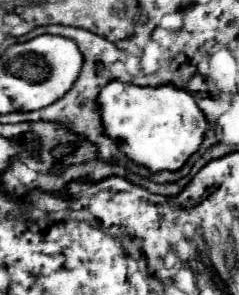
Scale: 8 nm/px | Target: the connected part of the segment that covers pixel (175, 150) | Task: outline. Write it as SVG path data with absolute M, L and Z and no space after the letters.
M112 81L96 97L100 121L104 133L116 139L120 151L136 165L146 167L152 173L158 171L180 171L190 155L194 155L208 131L210 123L194 97L176 85L140 87L132 83Z

